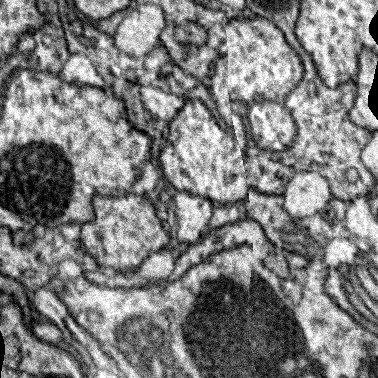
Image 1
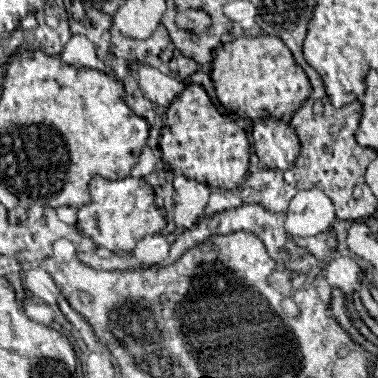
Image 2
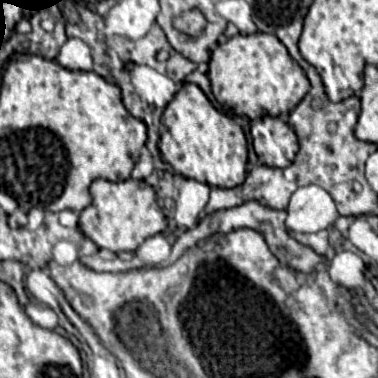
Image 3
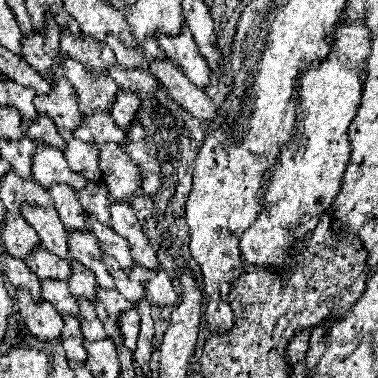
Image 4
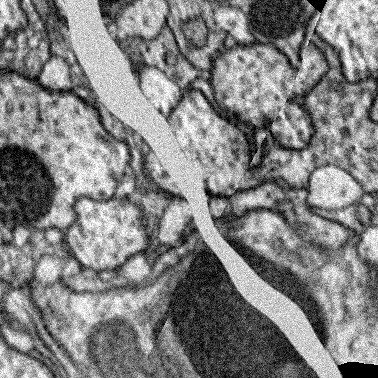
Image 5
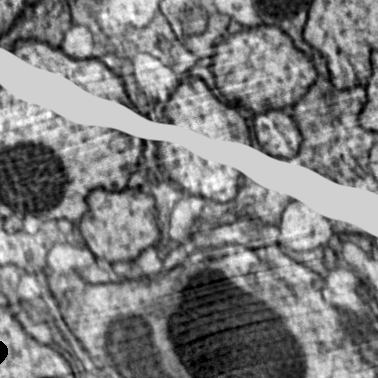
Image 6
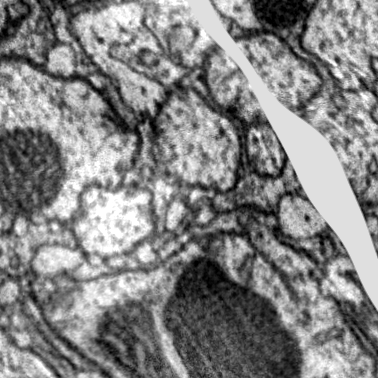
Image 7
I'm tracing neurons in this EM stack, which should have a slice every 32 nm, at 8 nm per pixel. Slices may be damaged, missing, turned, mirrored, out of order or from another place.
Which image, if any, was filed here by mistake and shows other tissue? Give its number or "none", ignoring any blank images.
4

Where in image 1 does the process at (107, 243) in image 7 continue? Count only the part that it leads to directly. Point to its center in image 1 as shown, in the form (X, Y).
(126, 229)

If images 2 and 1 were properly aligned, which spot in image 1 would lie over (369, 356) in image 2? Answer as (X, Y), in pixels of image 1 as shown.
(371, 335)

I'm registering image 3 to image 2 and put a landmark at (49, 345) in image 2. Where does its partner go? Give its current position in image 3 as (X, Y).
(54, 349)

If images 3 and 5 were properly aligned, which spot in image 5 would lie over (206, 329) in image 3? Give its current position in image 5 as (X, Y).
(198, 324)

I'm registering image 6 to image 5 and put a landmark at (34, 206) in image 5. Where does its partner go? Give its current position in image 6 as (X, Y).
(45, 198)

